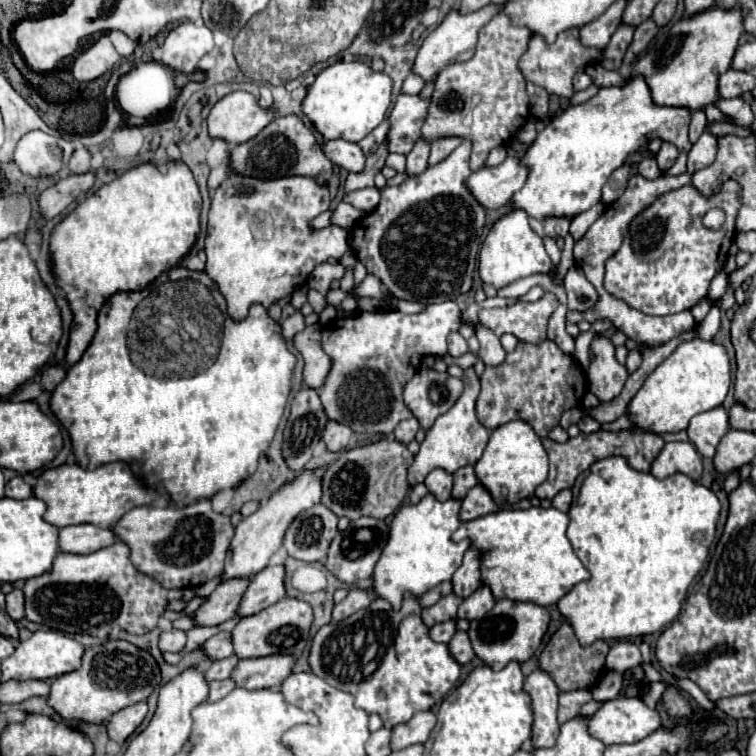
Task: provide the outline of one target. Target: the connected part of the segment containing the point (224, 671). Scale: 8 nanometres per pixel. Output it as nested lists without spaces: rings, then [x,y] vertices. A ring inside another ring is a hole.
[[[231,656],[231,658],[225,658],[225,660],[215,660],[207,666],[205,670],[205,676],[207,676],[207,682],[213,682],[213,680],[225,680],[231,676],[231,670],[235,668],[237,664],[237,656]]]

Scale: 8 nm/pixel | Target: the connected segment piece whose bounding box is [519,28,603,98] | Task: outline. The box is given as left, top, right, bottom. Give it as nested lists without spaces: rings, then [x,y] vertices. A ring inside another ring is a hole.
[[[565,30],[557,36],[557,40],[553,44],[547,44],[541,36],[533,34],[531,42],[529,42],[529,50],[527,54],[519,60],[519,70],[525,76],[525,80],[545,88],[549,94],[559,96],[559,98],[571,98],[573,96],[573,76],[581,72],[581,66],[587,62],[599,62],[603,58],[603,52],[597,48],[587,48],[579,42],[579,30]]]

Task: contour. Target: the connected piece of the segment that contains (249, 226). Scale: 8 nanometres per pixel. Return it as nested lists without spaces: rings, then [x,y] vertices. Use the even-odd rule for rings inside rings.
[[[229,174],[227,180],[215,190],[209,210],[209,228],[205,238],[205,274],[219,286],[221,294],[227,300],[227,314],[233,320],[243,320],[251,304],[263,304],[269,308],[281,298],[291,296],[297,284],[305,284],[313,268],[327,258],[341,258],[345,250],[345,230],[341,228],[323,228],[311,232],[309,220],[317,214],[329,210],[331,198],[325,186],[319,186],[313,178],[289,176],[277,180],[259,180],[239,174]]]

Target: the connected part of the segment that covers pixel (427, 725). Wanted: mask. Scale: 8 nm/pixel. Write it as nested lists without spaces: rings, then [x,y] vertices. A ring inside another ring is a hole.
[[[431,710],[417,712],[407,724],[397,724],[391,730],[391,748],[403,750],[413,744],[425,744],[435,728],[435,714]]]

